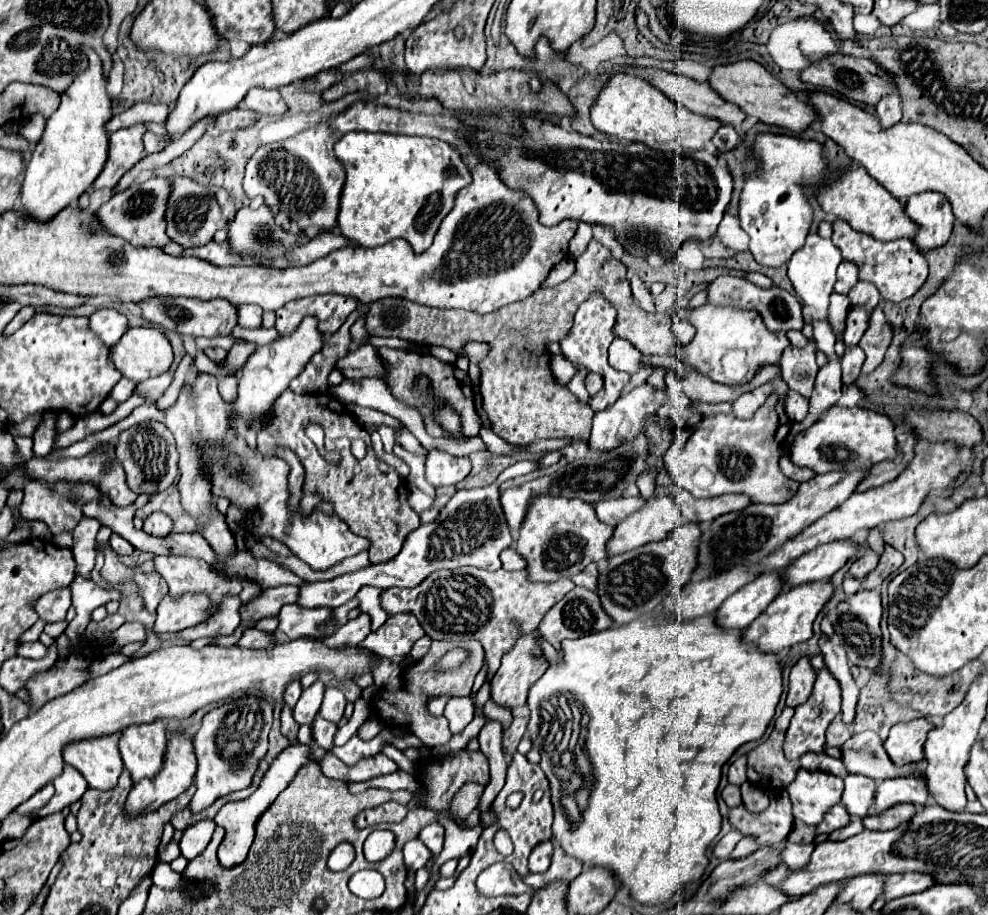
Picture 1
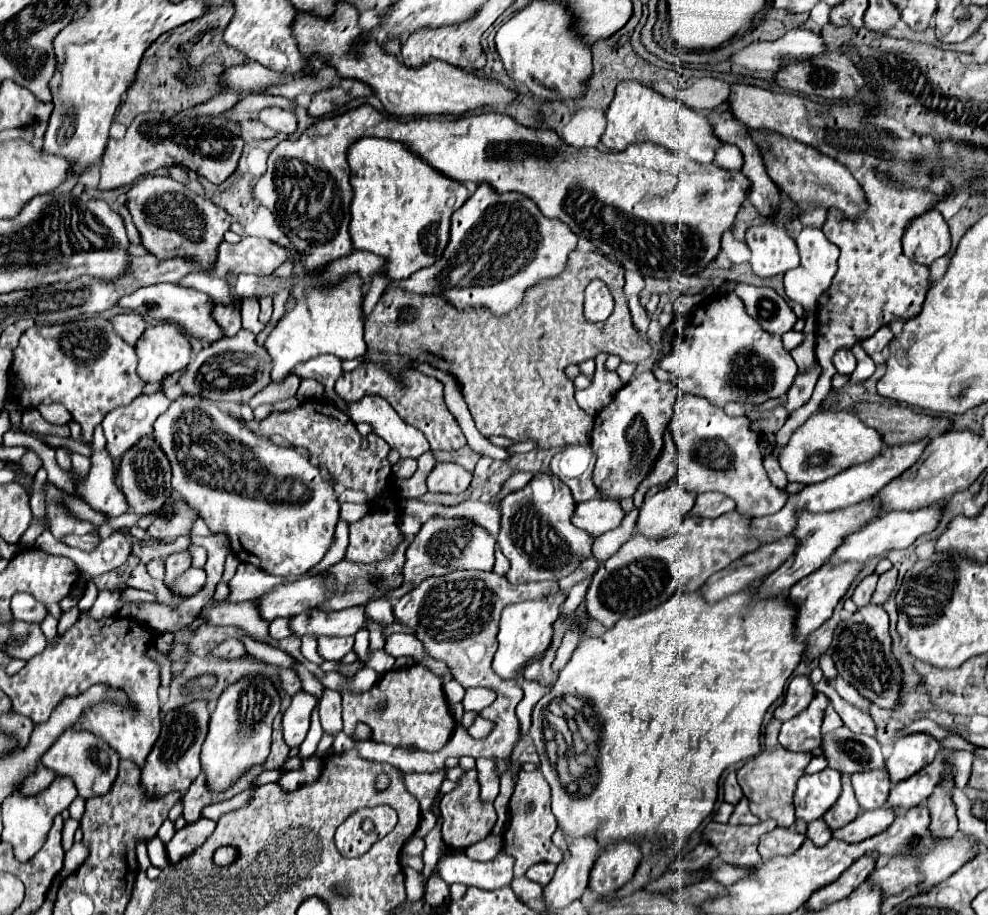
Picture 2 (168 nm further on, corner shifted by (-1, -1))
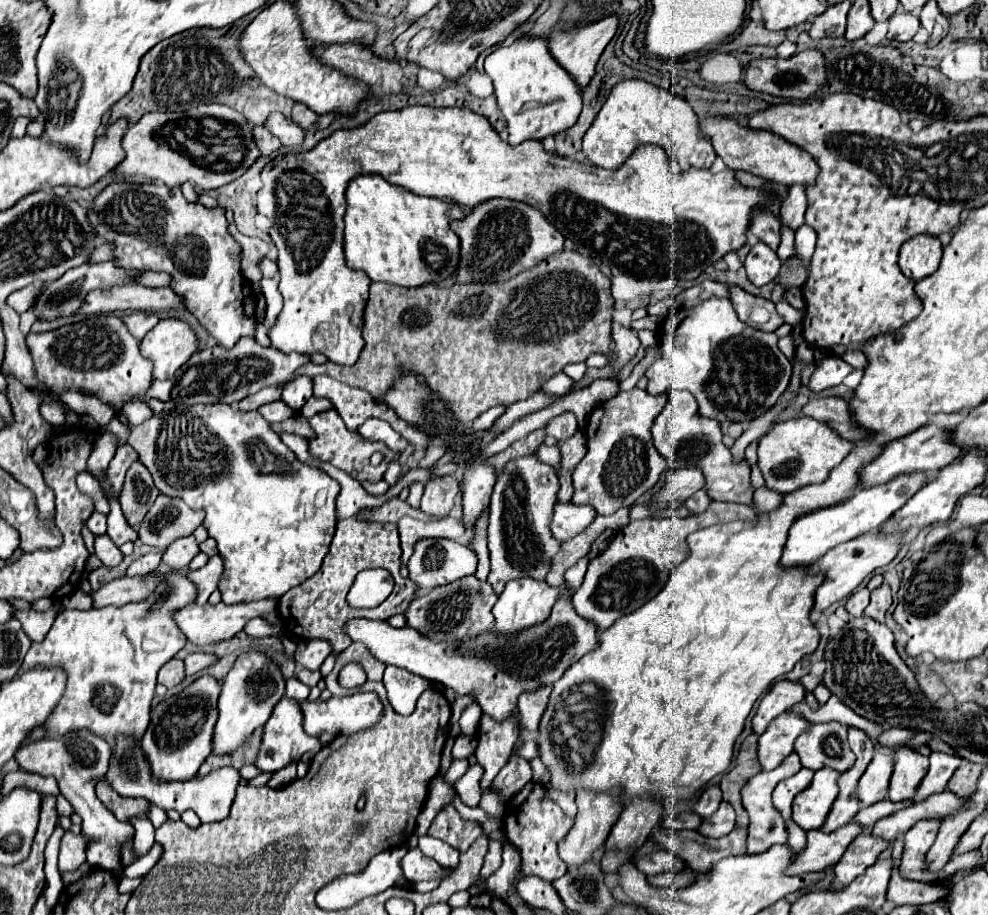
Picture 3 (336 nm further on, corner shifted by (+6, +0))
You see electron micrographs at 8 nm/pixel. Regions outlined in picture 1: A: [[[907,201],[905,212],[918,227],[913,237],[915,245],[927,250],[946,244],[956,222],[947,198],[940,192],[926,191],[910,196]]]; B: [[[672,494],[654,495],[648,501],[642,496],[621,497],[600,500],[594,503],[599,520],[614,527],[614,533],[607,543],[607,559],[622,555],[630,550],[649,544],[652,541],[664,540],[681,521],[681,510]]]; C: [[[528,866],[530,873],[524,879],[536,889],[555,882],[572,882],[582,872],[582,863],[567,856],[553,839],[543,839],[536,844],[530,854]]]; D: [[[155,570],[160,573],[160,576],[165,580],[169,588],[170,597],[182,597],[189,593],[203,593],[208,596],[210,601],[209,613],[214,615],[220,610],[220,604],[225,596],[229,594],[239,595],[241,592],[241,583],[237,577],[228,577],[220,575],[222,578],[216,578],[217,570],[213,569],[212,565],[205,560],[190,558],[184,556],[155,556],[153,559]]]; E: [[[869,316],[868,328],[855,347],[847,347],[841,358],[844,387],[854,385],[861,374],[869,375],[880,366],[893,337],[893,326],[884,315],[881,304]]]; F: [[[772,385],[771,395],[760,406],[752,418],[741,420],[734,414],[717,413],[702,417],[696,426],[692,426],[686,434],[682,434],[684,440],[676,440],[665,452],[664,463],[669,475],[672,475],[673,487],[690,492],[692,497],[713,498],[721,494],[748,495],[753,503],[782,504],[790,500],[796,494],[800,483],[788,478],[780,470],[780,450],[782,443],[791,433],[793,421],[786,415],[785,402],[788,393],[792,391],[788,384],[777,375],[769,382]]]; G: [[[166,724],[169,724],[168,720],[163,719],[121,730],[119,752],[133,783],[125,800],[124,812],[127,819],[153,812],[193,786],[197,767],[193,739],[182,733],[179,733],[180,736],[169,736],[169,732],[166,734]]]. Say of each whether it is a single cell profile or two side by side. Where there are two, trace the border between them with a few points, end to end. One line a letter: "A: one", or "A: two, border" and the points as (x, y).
A: one
B: two, border (646, 500), (642, 507), (625, 517), (614, 527)
C: two, border (557, 847), (552, 853), (549, 866), (541, 872), (530, 873)
D: one
E: two, border (856, 345), (864, 352), (861, 373)
F: one
G: two, border (169, 736), (161, 768), (150, 778), (141, 779), (133, 784)

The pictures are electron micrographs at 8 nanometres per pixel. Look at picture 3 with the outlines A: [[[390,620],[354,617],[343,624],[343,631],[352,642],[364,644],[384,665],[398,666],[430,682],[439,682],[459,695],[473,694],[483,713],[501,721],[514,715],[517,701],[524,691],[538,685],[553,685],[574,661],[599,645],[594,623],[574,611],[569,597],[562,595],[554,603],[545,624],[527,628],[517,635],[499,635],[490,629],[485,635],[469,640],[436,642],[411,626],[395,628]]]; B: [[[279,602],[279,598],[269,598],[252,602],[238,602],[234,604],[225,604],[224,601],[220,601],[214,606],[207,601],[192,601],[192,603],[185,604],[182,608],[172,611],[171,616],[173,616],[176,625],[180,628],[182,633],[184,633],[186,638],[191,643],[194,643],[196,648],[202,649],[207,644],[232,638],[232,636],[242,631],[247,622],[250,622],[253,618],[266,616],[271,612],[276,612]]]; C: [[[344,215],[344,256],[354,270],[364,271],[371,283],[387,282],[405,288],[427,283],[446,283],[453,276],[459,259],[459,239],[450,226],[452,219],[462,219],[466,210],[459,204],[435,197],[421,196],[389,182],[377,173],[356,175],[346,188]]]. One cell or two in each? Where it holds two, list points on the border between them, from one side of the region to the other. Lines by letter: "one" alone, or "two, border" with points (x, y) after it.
A: one
B: one
C: one

